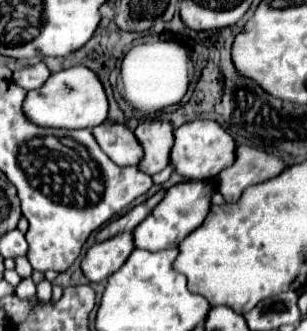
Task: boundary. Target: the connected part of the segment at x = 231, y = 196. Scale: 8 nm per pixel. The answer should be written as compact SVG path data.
M240 145L236 155L236 163L216 177L216 187L226 203L236 203L246 187L274 179L286 169L280 157L250 145Z

